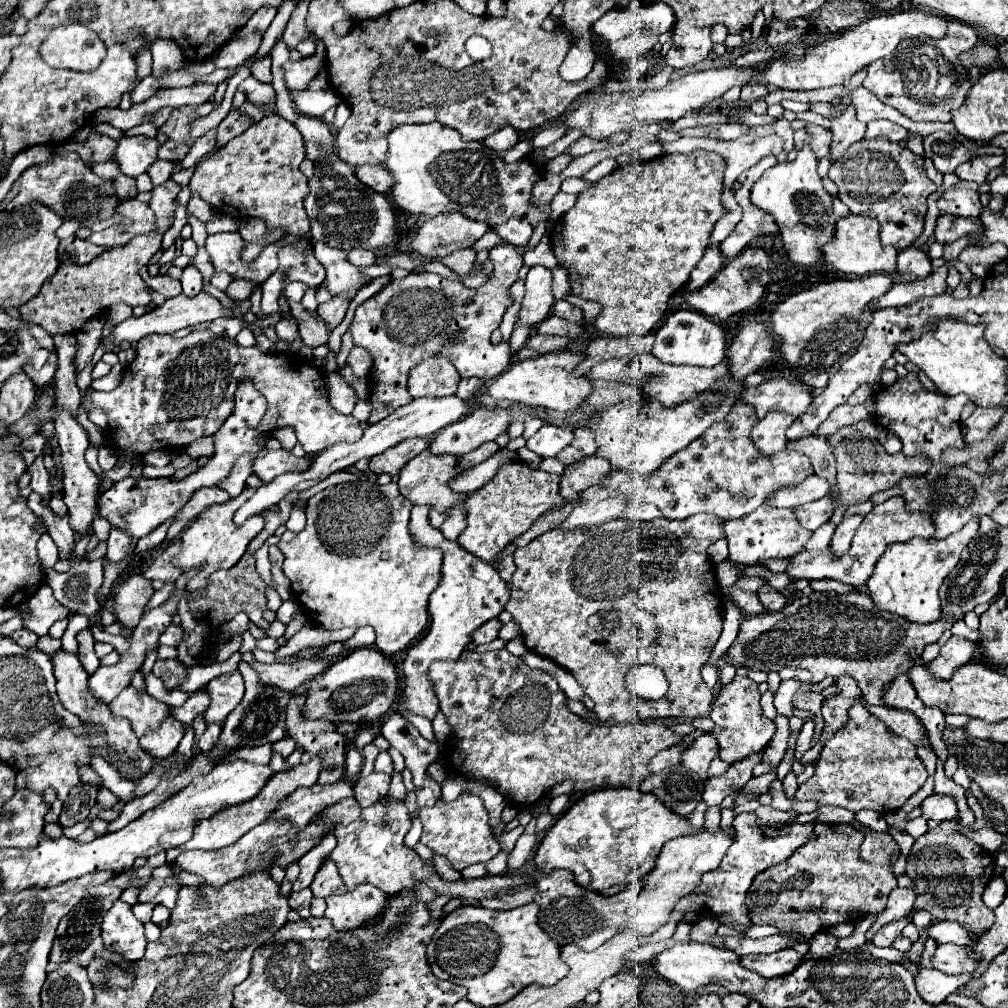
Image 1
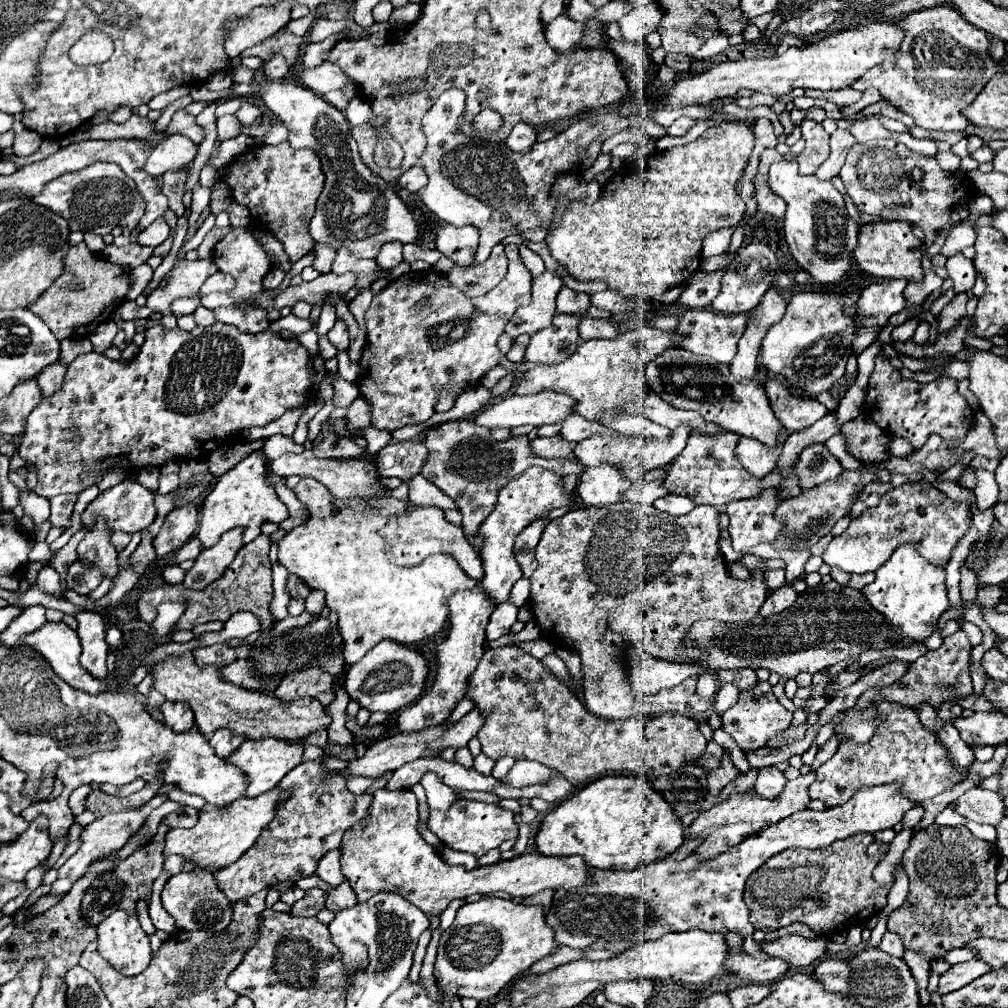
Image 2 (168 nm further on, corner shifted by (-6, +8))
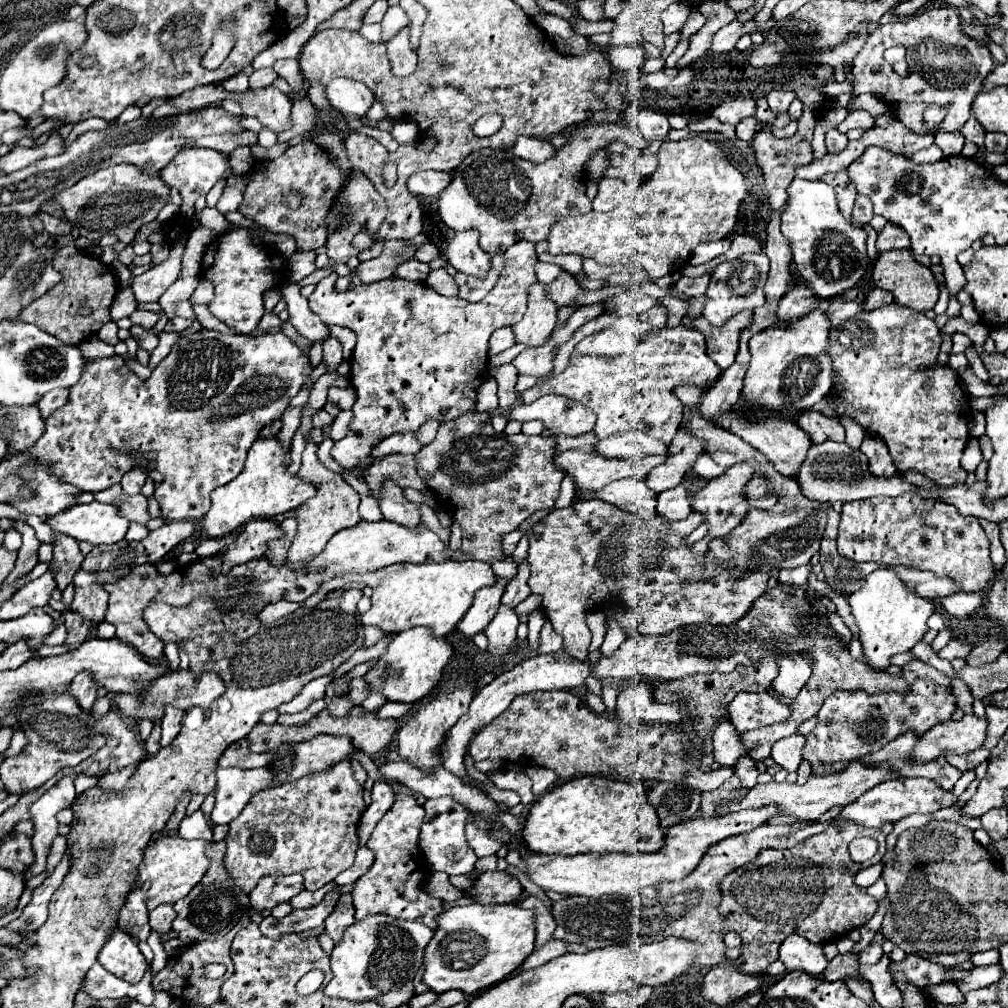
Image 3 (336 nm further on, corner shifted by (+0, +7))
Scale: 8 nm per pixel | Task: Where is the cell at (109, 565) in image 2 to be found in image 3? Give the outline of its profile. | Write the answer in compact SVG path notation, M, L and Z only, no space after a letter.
M79 571L75 575L75 599L71 603L71 611L77 611L83 621L91 621L99 625L105 619L107 611L107 591L103 585L95 581L95 573Z

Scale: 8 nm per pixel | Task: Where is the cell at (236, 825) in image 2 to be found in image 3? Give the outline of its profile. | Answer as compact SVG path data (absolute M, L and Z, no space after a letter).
M165 835L161 839L157 839L155 843L147 845L145 849L145 857L141 859L139 871L137 871L137 879L135 885L143 883L151 883L151 887L145 893L145 903L147 903L147 911L159 907L161 903L169 903L173 905L175 901L183 899L205 875L207 867L209 867L209 859L205 857L205 851L211 843L199 839L199 841L185 841L179 835Z

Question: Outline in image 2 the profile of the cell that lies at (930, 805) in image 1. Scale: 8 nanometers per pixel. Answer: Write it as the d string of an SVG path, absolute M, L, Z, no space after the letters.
M971 788L961 798L957 798L953 804L949 804L957 814L965 816L967 820L975 820L981 824L997 826L1003 818L1005 804L997 792L985 790L985 788Z

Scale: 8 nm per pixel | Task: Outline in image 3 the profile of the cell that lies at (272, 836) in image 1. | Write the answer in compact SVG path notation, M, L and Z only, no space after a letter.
M349 761L337 763L331 771L309 773L299 781L261 791L257 797L251 799L251 803L241 811L241 815L229 823L231 831L225 837L227 871L235 879L235 885L247 893L253 887L257 887L259 879L263 877L293 875L293 873L303 875L307 891L317 891L325 883L333 881L349 865L353 865L355 851L359 849L357 823L363 811L365 811L363 787L357 785L357 781L353 779L353 769Z

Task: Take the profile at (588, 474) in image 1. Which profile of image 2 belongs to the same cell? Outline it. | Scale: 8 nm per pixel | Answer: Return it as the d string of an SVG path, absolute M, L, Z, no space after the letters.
M601 464L597 468L587 468L577 484L577 494L581 496L581 500L587 506L605 506L605 504L613 504L619 502L619 496L631 486L629 480L623 480L619 468L611 468L611 464Z

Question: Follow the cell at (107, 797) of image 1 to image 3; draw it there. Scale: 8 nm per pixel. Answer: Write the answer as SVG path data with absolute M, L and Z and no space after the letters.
M127 765L127 769L121 769L121 771L117 771L117 773L113 773L113 775L105 775L105 777L101 777L99 779L99 787L103 787L103 789L123 789L123 785L127 783L127 779L135 773L135 769L137 769L137 765Z

